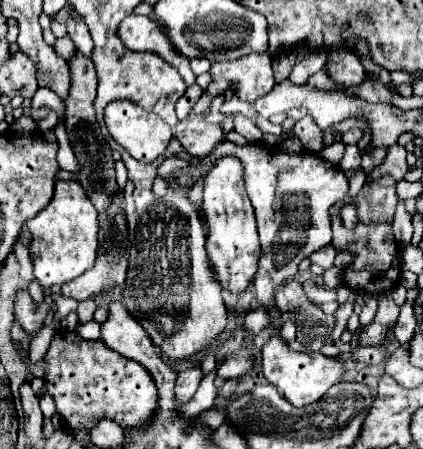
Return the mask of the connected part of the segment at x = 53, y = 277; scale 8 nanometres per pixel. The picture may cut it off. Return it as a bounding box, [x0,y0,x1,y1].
[27,180,99,288]

